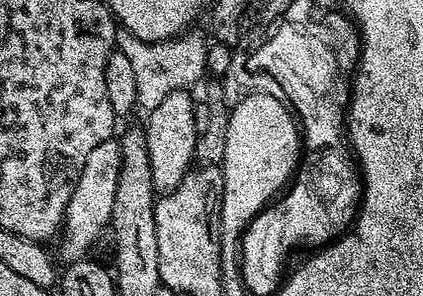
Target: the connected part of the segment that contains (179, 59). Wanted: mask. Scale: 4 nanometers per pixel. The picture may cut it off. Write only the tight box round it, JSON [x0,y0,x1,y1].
[116,27,208,114]

